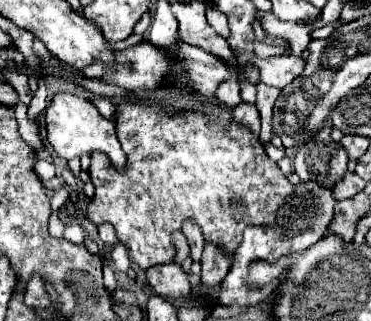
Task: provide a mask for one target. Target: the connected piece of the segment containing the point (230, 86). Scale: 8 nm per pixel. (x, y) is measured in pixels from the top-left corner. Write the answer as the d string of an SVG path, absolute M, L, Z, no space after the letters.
M231 77L231 79L225 81L223 85L219 85L215 97L217 97L217 101L219 101L225 109L233 109L235 105L239 105L239 101L243 101L243 99L241 99L241 93L239 93L239 83L237 83L237 79Z

